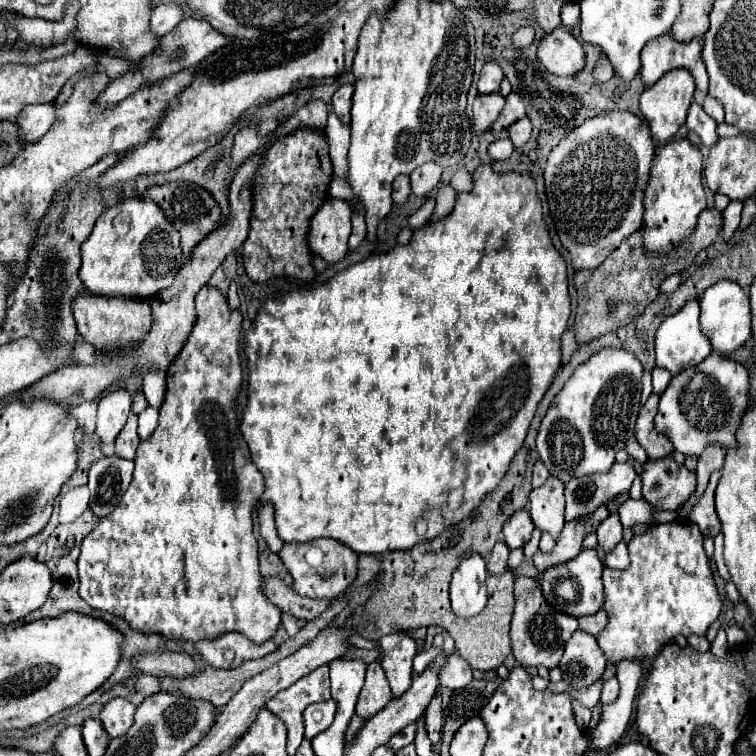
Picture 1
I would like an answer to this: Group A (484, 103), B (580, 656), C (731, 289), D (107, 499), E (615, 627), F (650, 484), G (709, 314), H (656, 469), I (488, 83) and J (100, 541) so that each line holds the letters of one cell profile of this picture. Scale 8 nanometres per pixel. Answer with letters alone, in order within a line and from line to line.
A
B
C G
D
E
F H
I
J

